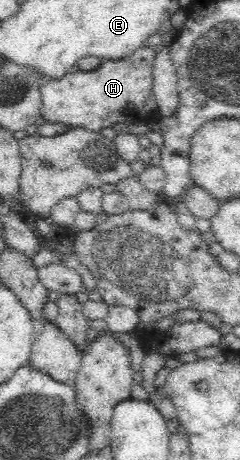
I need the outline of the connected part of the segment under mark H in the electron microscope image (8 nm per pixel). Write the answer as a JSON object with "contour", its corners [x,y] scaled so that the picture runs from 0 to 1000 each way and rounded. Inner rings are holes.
{"contour":[[[604,93],[579,100],[542,122],[500,130],[421,130],[417,139],[367,157],[304,154],[246,172],[196,174],[167,185],[175,211],[171,252],[196,265],[254,265],[292,278],[346,274],[375,283],[417,285],[471,276],[483,267],[613,267],[633,263],[658,228],[638,207],[638,137],[658,111],[654,96]]]}

